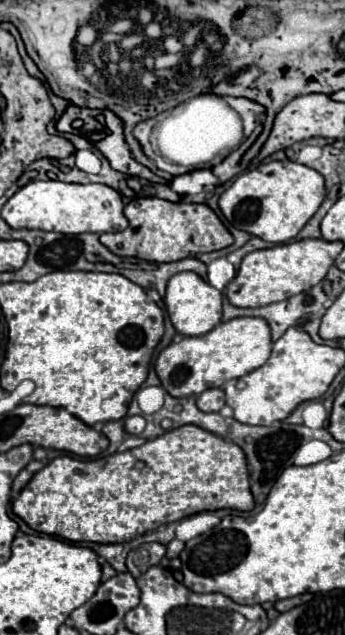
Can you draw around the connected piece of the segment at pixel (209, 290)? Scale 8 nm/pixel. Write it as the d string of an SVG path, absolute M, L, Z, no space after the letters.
M183 271L167 283L167 295L165 295L165 307L169 313L169 319L173 327L187 337L201 337L215 329L221 323L221 291L205 283L199 275L191 271Z

